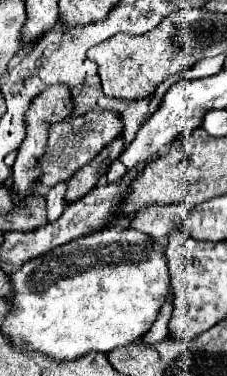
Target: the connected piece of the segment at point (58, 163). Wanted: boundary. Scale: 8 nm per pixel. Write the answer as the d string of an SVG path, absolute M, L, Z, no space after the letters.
M102 110L102 112L88 112L82 116L72 116L66 118L50 128L50 138L48 138L48 148L46 154L42 156L42 186L56 186L60 182L66 182L78 172L82 166L86 166L92 158L100 154L100 150L110 144L114 138L118 138L124 132L122 118L114 110Z

